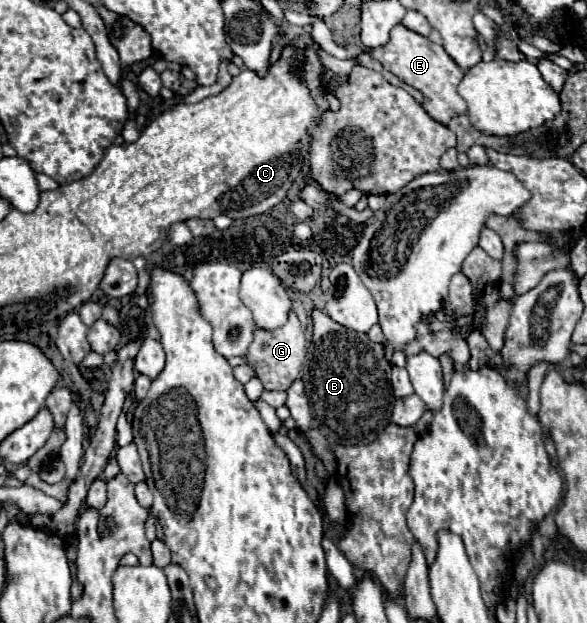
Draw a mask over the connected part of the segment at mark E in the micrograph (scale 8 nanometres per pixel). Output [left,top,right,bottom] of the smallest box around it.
[370,24,466,124]

